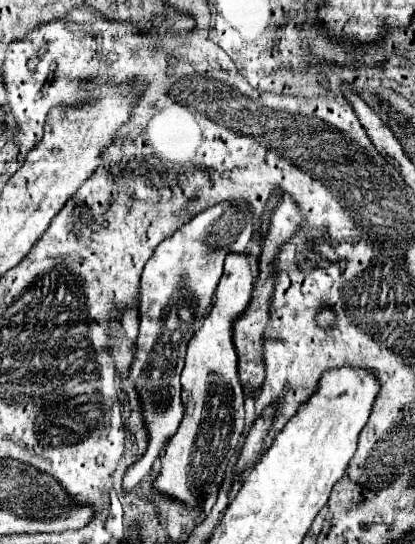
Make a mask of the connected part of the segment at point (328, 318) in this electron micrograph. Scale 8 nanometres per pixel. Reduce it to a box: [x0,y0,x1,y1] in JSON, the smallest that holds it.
[316,305,336,329]

